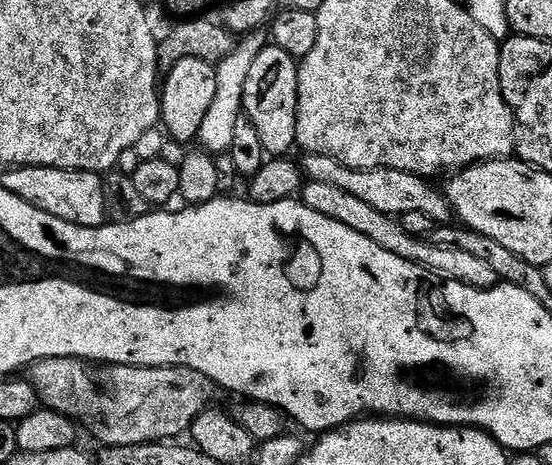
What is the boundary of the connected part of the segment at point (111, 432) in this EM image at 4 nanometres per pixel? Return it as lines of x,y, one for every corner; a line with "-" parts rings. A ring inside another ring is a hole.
54,357
33,363
27,368
26,379
36,390
37,400
47,410
62,413
68,419
84,427
106,447
118,445
142,445
176,441
180,434
191,432
192,423
203,411
209,410
218,394
218,388
210,377
189,367
131,367
130,365
93,365
83,359

